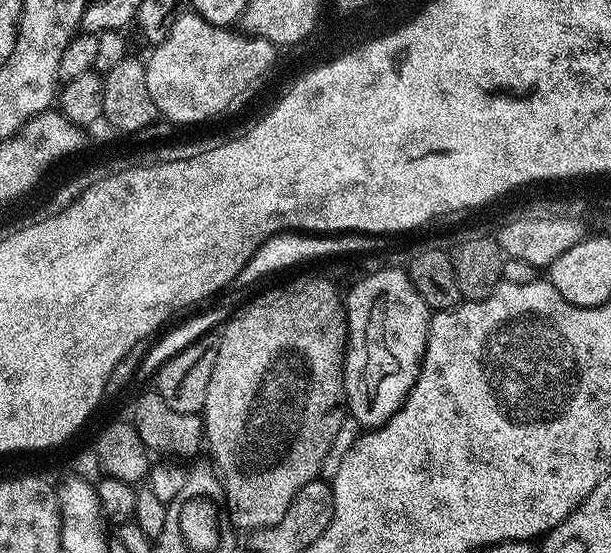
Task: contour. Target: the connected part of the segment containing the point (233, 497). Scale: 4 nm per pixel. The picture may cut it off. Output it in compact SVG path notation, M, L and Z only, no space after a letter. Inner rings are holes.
M291 279L288 285L283 285L280 289L274 289L273 287L268 288L267 292L267 301L261 301L257 296L255 300L259 302L259 305L256 305L253 301L252 304L255 306L255 309L248 309L245 304L236 312L234 315L231 315L221 326L221 332L223 334L219 337L219 346L216 347L215 353L213 352L213 371L209 375L209 391L205 391L205 403L201 410L201 425L205 430L207 429L207 445L211 448L211 457L215 460L215 473L219 476L219 481L223 484L223 493L227 496L227 513L225 509L225 517L232 521L239 529L249 529L248 531L256 531L265 528L269 528L271 525L277 524L282 517L285 515L287 510L292 503L294 496L297 495L301 487L305 487L310 481L316 480L320 476L323 460L325 455L329 451L329 447L333 443L333 439L337 435L337 431L341 427L341 423L345 420L345 409L341 402L345 397L345 377L341 372L341 366L345 361L345 313L341 308L341 293L337 291L338 288L334 284L332 285L301 285L297 279Z

